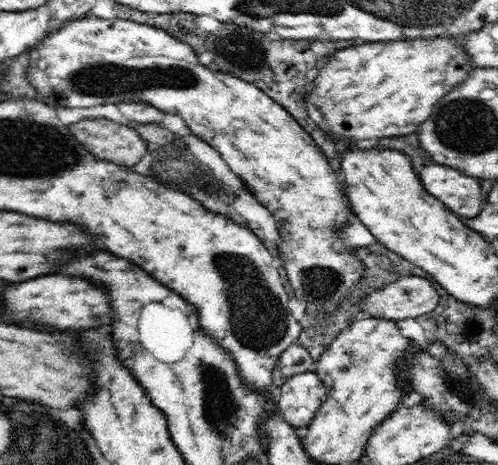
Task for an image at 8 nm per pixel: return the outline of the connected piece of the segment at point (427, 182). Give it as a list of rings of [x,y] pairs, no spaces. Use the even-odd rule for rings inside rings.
[[[438,163],[424,167],[418,176],[426,191],[440,199],[460,218],[474,218],[482,210],[478,178],[466,176],[452,167]]]

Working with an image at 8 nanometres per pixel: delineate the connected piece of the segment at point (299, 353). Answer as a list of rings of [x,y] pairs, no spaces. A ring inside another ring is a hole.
[[[298,342],[290,344],[282,354],[280,354],[274,371],[272,371],[272,384],[275,389],[284,384],[290,376],[301,374],[307,371],[316,372],[316,363],[310,353]]]

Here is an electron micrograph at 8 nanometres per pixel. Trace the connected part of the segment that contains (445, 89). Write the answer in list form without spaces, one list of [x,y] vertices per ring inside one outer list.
[[[462,37],[419,38],[414,40],[378,41],[375,43],[364,42],[360,45],[353,45],[351,43],[345,44],[345,46],[350,46],[350,48],[338,48],[334,54],[330,54],[330,60],[322,68],[318,69],[317,77],[314,80],[311,89],[309,91],[306,90],[304,101],[306,101],[306,103],[311,102],[316,105],[320,114],[322,114],[322,124],[325,124],[330,128],[330,139],[334,139],[334,141],[338,141],[342,144],[355,142],[359,145],[366,145],[378,143],[379,140],[384,137],[397,137],[398,135],[416,133],[419,130],[420,123],[423,123],[424,120],[428,120],[436,102],[438,102],[440,98],[444,98],[444,96],[446,96],[446,94],[448,94],[456,84],[464,82],[464,80],[472,74],[472,70],[474,70],[474,66],[468,63],[468,53],[464,51],[464,47],[462,47],[462,43],[460,43],[461,40]]]

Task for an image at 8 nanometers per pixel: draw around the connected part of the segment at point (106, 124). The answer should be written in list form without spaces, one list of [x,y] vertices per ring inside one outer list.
[[[85,118],[68,127],[76,140],[98,160],[132,167],[148,151],[145,140],[130,124],[120,125],[106,118]]]

